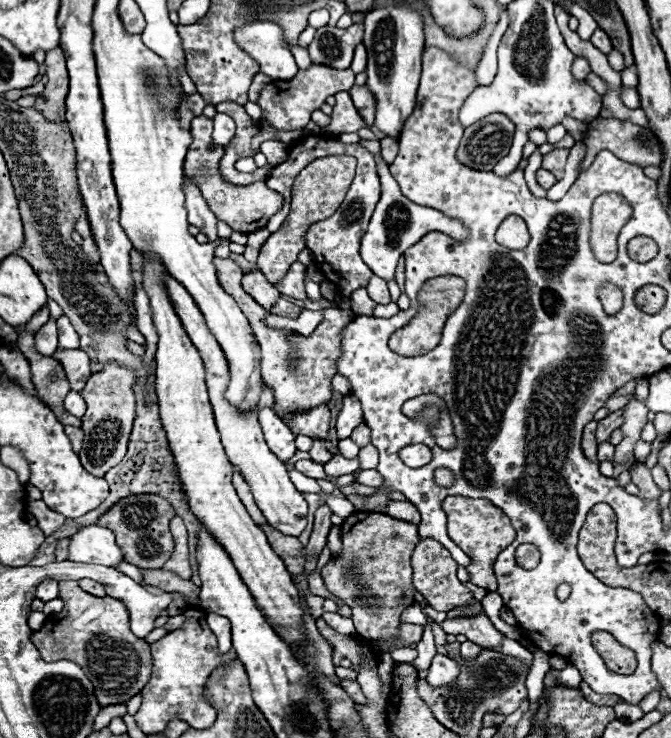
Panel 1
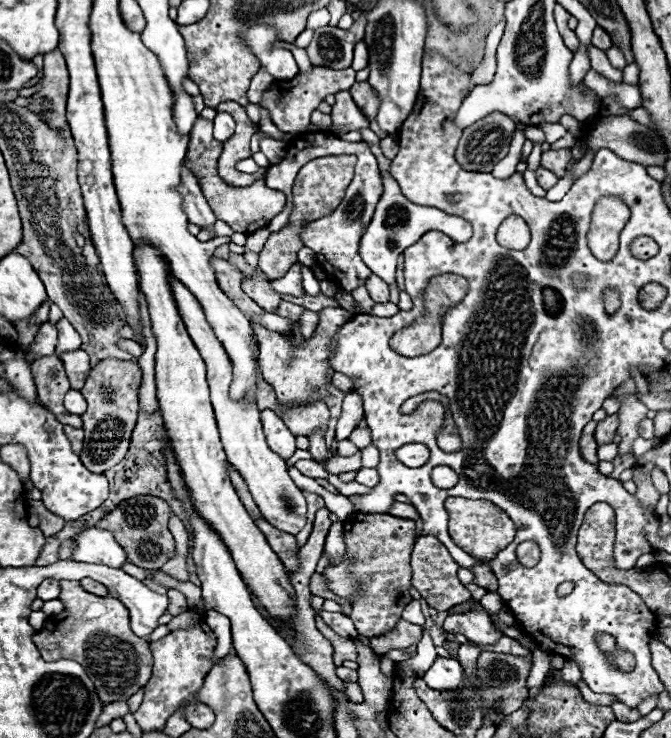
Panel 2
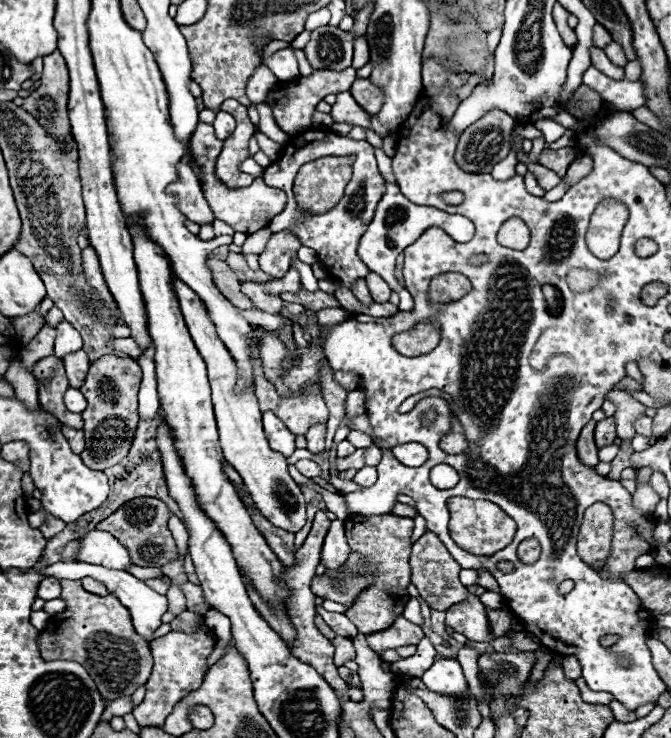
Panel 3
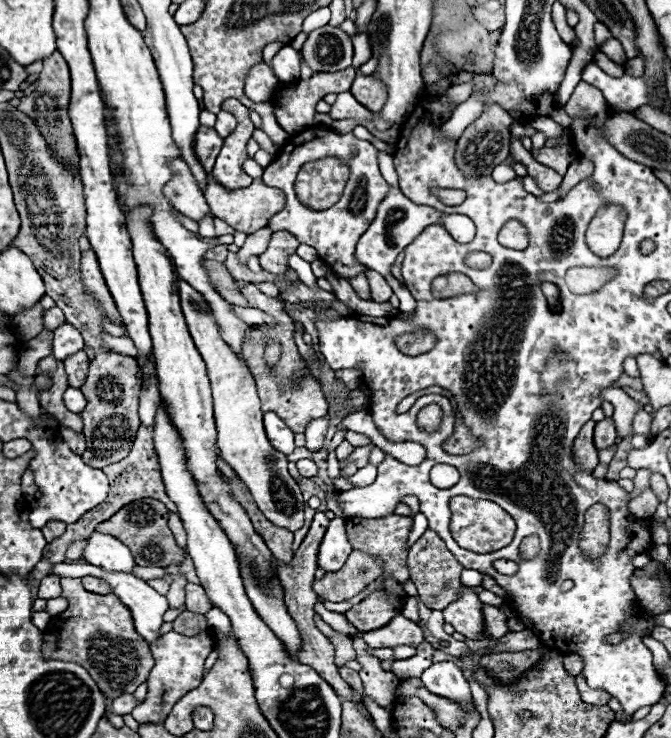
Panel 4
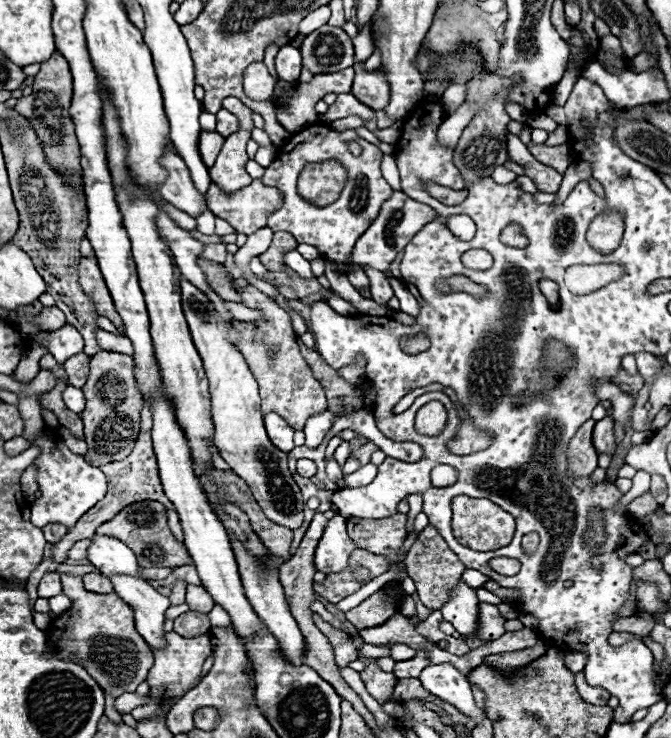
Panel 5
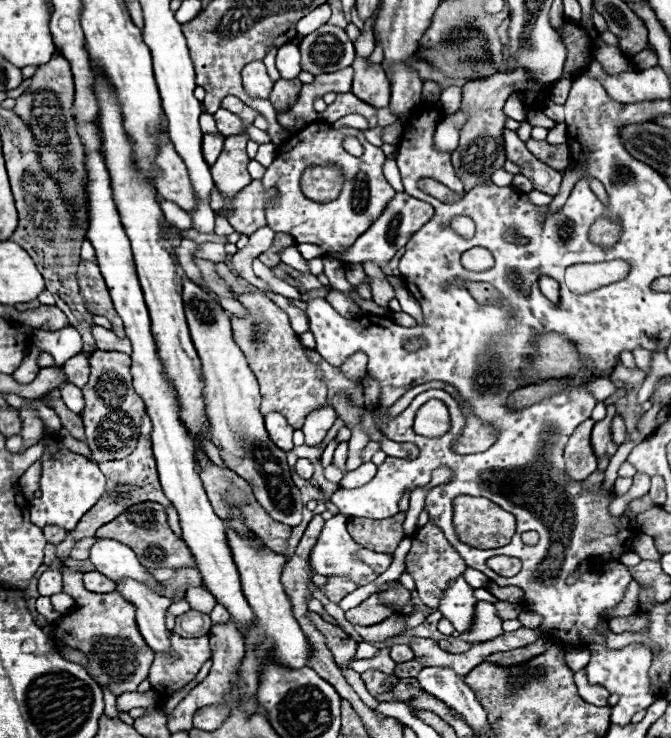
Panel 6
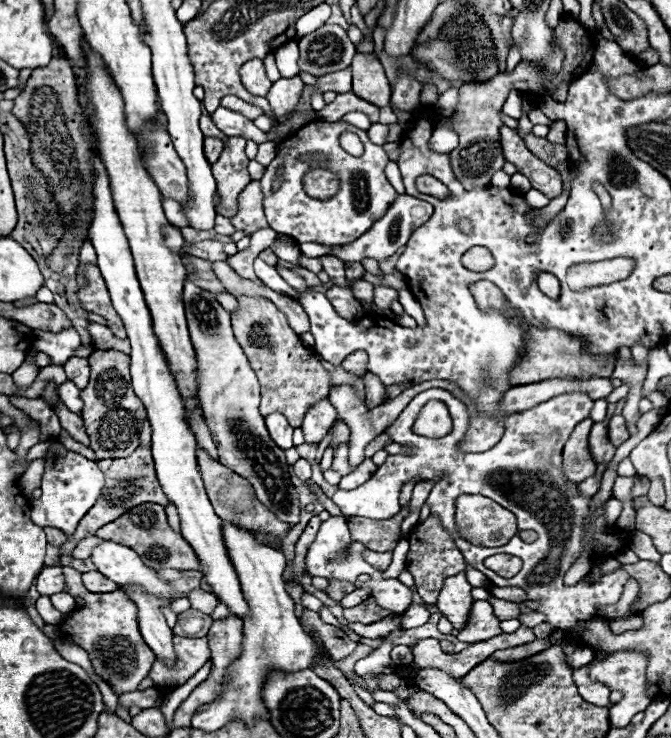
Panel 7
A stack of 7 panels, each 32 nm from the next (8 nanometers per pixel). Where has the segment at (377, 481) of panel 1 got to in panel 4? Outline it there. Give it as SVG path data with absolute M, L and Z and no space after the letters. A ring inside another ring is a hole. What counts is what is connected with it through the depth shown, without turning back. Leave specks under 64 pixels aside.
M366 464L354 476L348 478L348 482L352 482L354 486L366 486L366 484L372 484L374 480L376 480L376 466L372 464Z

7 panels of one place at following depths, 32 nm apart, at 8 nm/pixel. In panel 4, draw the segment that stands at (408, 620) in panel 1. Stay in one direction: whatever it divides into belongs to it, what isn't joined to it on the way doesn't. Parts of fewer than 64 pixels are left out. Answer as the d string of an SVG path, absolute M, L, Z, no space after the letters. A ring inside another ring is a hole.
M410 596L402 608L402 616L406 616L408 620L420 624L420 616L418 616L418 600L414 596Z

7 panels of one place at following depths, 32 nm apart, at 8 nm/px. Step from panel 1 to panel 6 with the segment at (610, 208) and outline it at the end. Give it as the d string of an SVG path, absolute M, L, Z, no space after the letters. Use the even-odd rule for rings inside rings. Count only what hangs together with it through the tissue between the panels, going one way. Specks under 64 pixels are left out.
M598 218L590 228L590 240L602 248L612 248L618 242L622 226L616 218Z

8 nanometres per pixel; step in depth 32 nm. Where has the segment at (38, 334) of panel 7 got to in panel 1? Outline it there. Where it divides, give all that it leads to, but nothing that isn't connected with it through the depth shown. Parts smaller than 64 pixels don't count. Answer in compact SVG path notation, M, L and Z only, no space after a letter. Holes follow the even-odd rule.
M62 314L56 322L58 322L58 336L60 336L58 348L62 348L62 350L76 350L80 340L78 340L78 334L76 334L76 330L72 328L70 320Z

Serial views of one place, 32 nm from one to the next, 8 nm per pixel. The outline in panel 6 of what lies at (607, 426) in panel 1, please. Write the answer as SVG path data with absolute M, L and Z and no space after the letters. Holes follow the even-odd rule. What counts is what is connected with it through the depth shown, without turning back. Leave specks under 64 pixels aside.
M608 406L608 416L600 422L594 424L594 430L592 430L592 448L594 448L594 454L598 458L602 456L614 456L616 452L616 444L612 442L612 418L614 418L614 406Z

